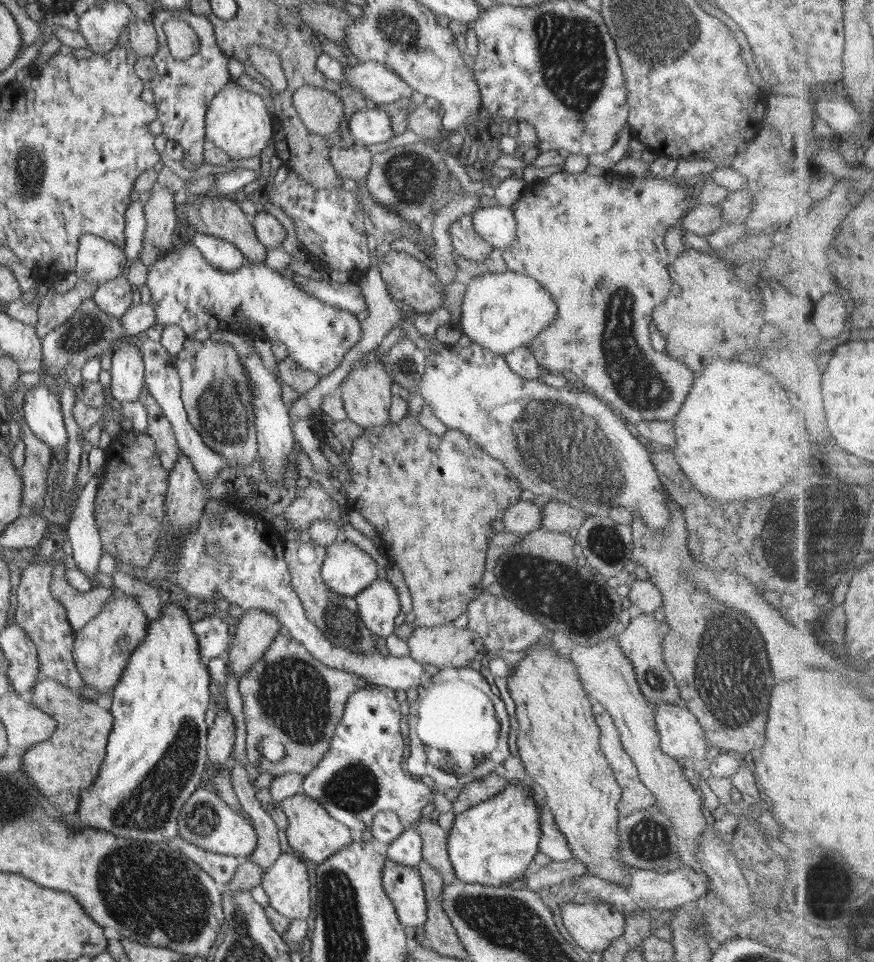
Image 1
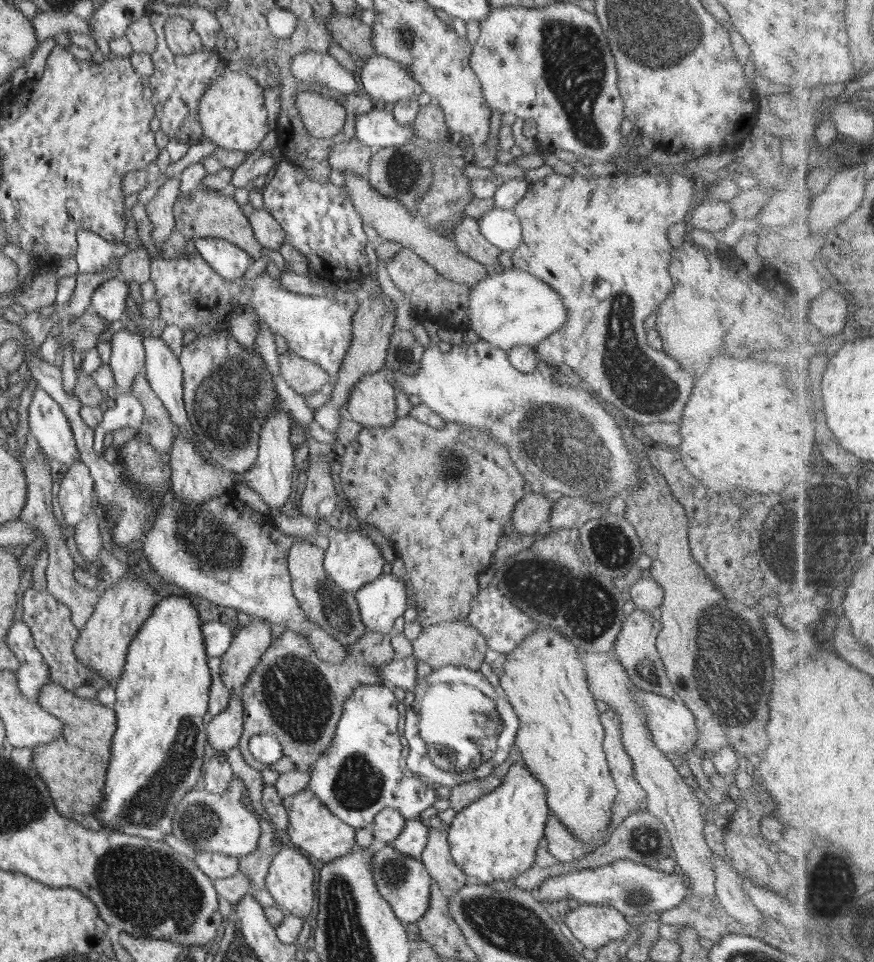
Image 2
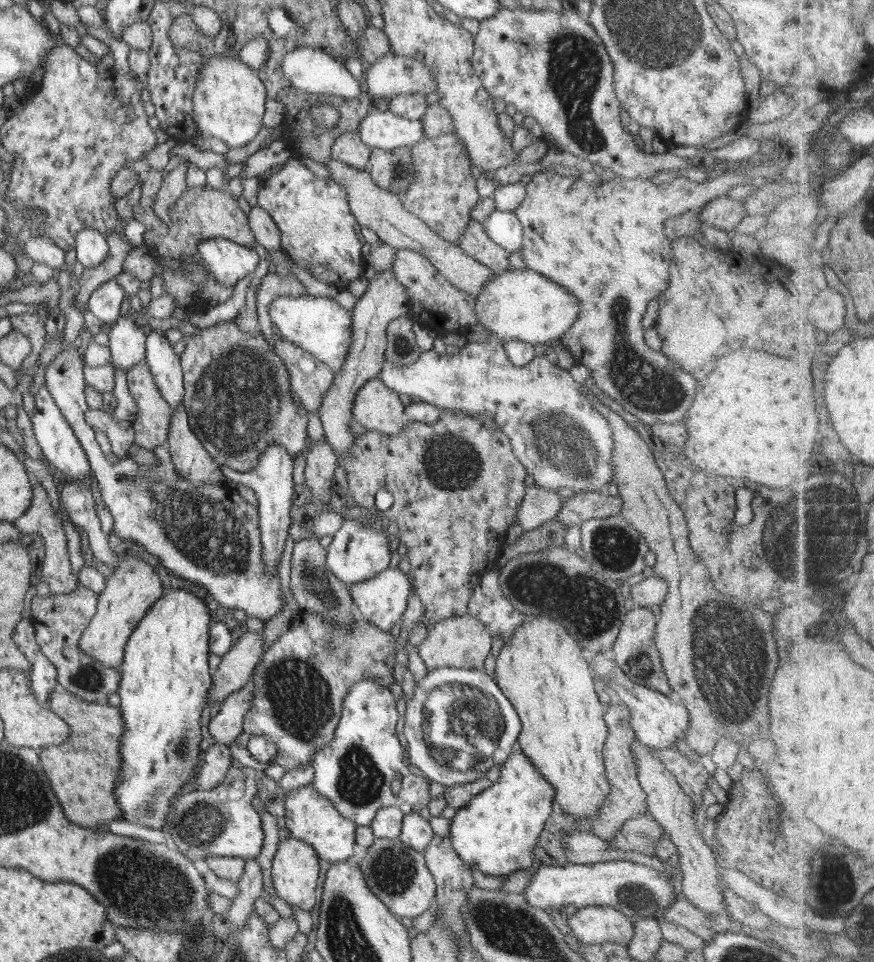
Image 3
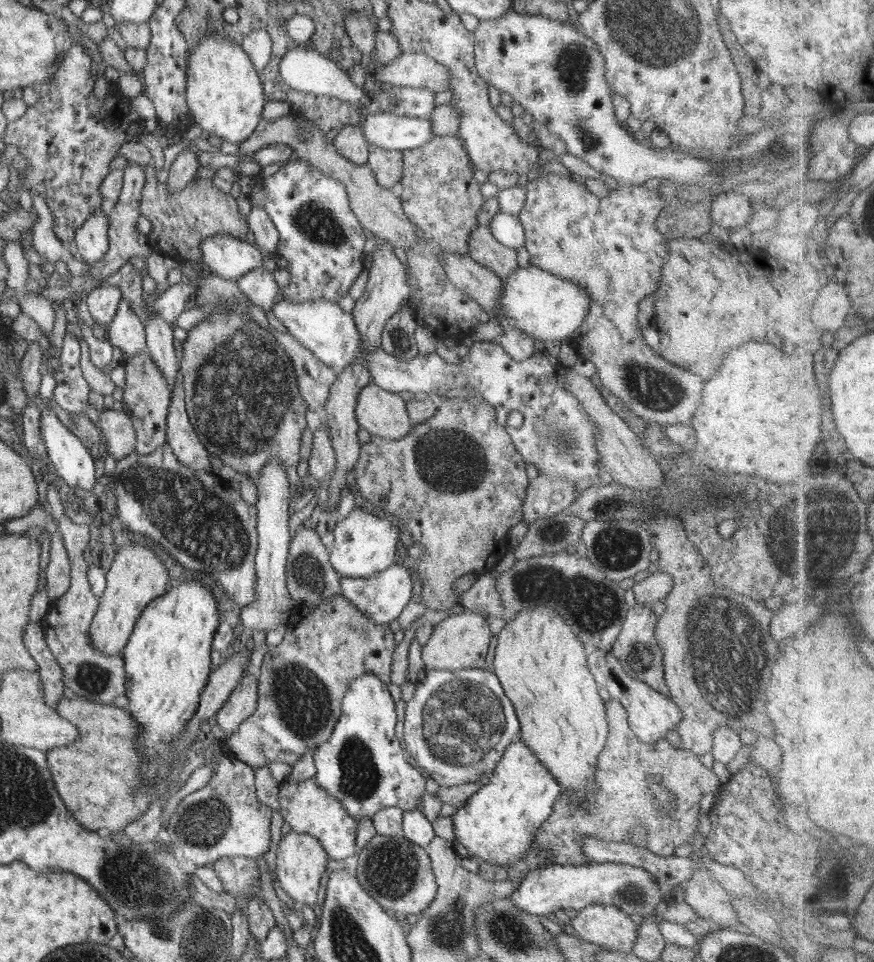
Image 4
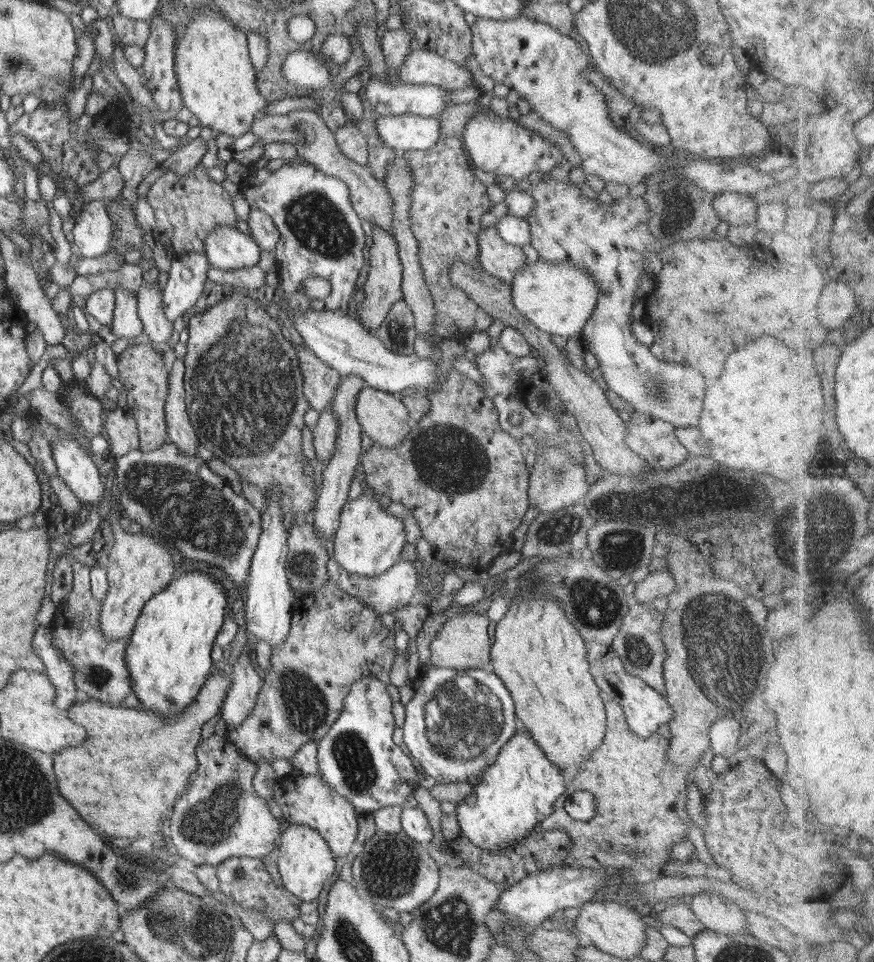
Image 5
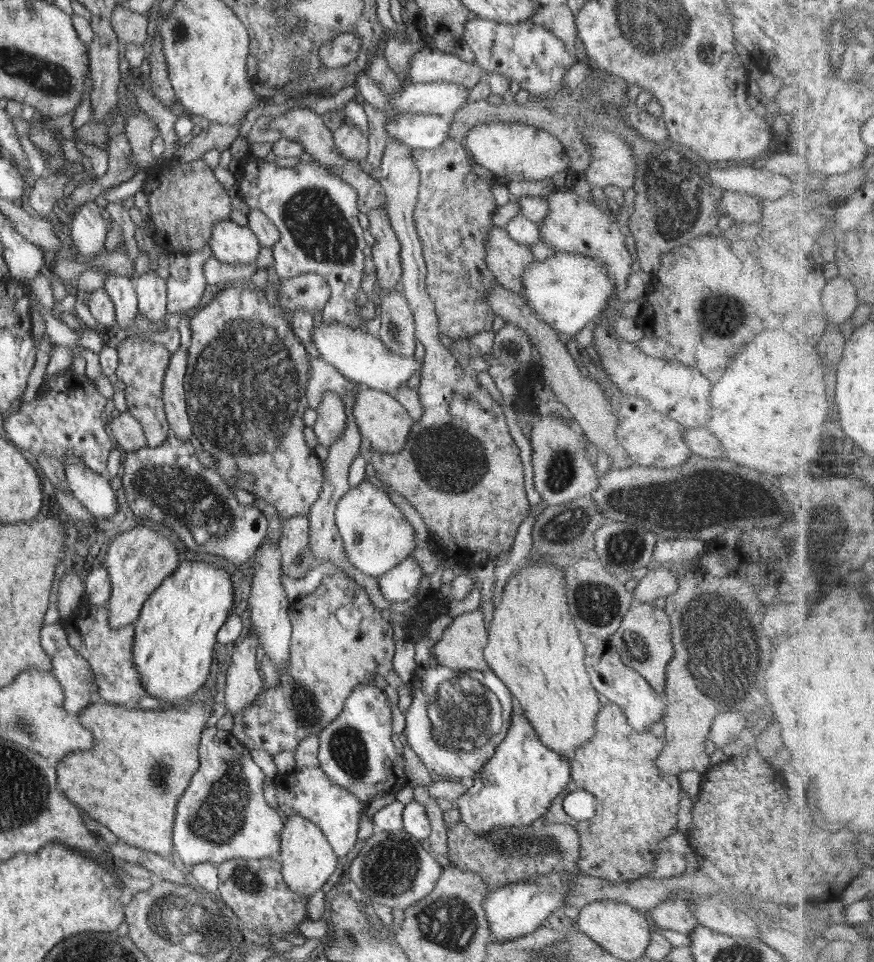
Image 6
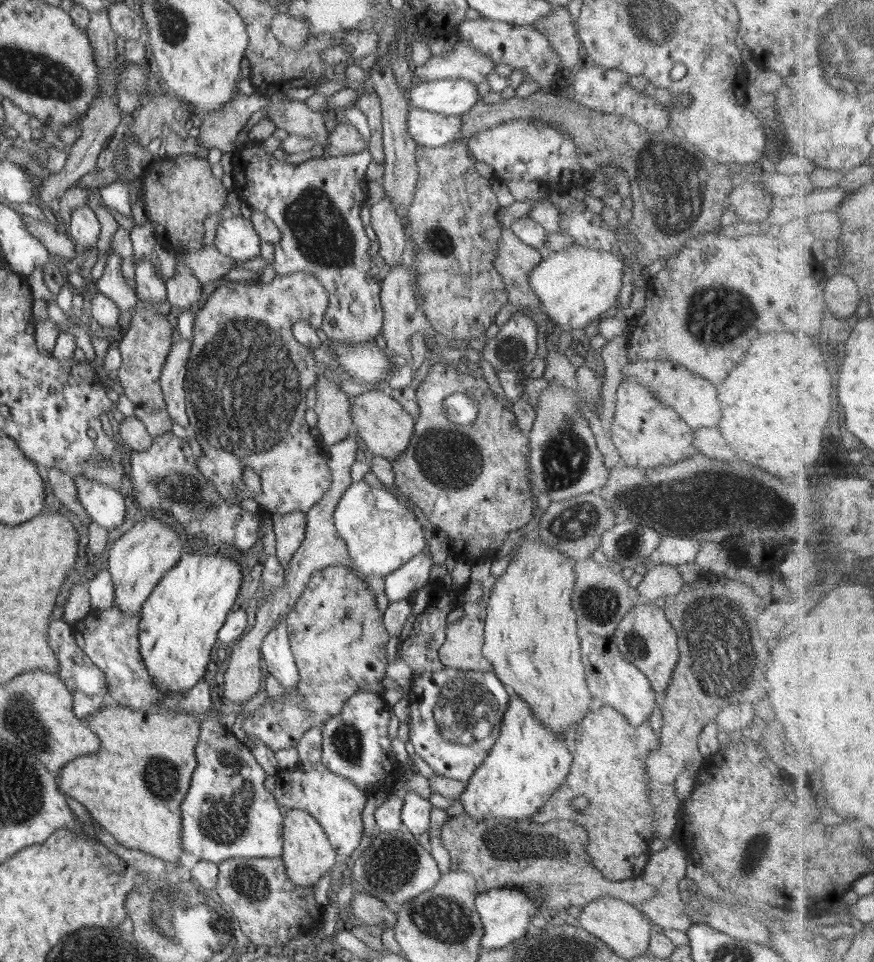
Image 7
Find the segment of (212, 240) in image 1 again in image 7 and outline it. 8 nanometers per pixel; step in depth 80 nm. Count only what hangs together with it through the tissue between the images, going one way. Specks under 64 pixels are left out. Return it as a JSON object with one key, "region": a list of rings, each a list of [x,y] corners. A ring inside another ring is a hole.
{"region":[[[228,214],[219,222],[213,244],[224,256],[246,262],[259,255],[261,241],[250,219]]]}

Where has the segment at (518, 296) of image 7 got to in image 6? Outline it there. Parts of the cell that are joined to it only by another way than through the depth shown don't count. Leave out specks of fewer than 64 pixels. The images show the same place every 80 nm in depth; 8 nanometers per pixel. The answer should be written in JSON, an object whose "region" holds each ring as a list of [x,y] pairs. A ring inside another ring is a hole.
{"region":[[[492,226],[485,261],[499,284],[522,296],[524,269],[535,261],[530,247],[516,242],[506,229]]]}

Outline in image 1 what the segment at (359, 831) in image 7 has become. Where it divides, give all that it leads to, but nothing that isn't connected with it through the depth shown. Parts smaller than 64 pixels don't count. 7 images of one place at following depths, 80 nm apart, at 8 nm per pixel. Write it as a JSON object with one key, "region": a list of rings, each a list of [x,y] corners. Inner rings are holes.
{"region":[[[304,792],[285,798],[280,803],[289,822],[285,828],[288,844],[303,859],[308,858],[308,860],[313,860],[315,863],[320,864],[345,846],[348,846],[356,838],[352,830],[332,818],[316,799]]]}

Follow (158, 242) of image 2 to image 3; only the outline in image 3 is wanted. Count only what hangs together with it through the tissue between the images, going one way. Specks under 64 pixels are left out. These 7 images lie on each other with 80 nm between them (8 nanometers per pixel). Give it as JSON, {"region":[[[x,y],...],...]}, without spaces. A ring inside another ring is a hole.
{"region":[[[187,157],[180,159],[168,176],[160,181],[153,211],[165,223],[169,223],[169,206],[173,205],[187,188],[186,171],[188,168],[185,162],[190,162]]]}

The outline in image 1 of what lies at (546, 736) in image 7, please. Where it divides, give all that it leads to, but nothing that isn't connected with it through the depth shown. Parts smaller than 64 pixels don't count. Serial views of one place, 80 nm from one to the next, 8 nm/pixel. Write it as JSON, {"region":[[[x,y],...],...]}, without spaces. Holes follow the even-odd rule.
{"region":[[[509,784],[501,793],[457,814],[452,828],[447,833],[447,851],[455,870],[456,880],[502,887],[524,876],[533,864],[534,856],[539,852],[542,836],[540,815],[541,806],[531,797],[529,788],[524,784]]]}

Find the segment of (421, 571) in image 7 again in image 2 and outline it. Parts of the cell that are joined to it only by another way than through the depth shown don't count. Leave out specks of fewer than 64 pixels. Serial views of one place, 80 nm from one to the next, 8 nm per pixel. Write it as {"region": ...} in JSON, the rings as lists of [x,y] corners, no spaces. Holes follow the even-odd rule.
{"region":[[[392,573],[381,574],[354,595],[366,630],[392,634],[394,622],[406,610],[405,584]]]}

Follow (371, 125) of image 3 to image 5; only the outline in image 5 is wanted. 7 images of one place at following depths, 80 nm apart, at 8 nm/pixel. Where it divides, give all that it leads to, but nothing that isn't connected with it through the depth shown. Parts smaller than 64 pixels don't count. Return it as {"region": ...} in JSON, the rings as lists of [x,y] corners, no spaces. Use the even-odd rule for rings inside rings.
{"region":[[[414,113],[377,115],[374,131],[391,150],[426,150],[442,137],[441,124],[437,117],[418,116]]]}

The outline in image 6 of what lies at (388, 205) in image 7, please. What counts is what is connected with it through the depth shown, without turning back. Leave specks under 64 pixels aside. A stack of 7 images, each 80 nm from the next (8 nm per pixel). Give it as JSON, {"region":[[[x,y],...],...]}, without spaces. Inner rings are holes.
{"region":[[[387,209],[369,210],[369,230],[375,238],[372,247],[372,260],[377,280],[382,287],[381,294],[384,296],[398,286],[403,273],[401,261],[401,242],[396,236],[396,231],[391,225]]]}

